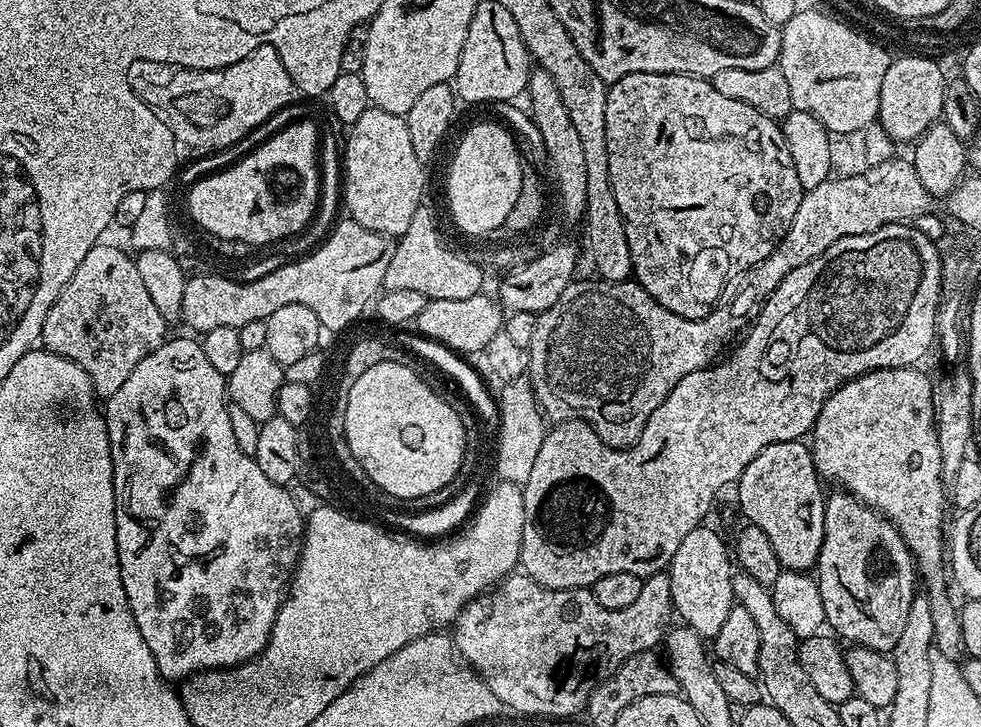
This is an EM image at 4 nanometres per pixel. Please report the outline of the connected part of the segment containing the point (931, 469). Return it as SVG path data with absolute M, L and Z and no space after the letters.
M919 367L910 368L883 368L882 370L874 370L867 372L861 376L856 376L853 380L848 380L839 388L838 391L832 392L830 398L822 406L822 410L818 414L816 424L812 427L810 433L810 447L812 457L814 458L814 466L816 471L820 473L825 481L833 480L836 486L843 491L852 493L857 496L861 502L870 505L875 512L880 512L887 518L890 523L896 527L902 534L902 538L906 542L906 546L912 552L912 558L916 562L919 579L928 589L926 595L930 602L930 616L934 618L934 630L936 631L936 639L934 644L942 647L944 653L950 658L959 661L965 655L964 643L962 642L962 630L958 619L958 608L949 596L950 580L946 575L946 548L944 552L944 496L946 500L946 487L943 480L942 453L938 446L938 434L936 433L936 408L937 401L934 399L934 384L928 381L928 376L924 372L919 372Z

